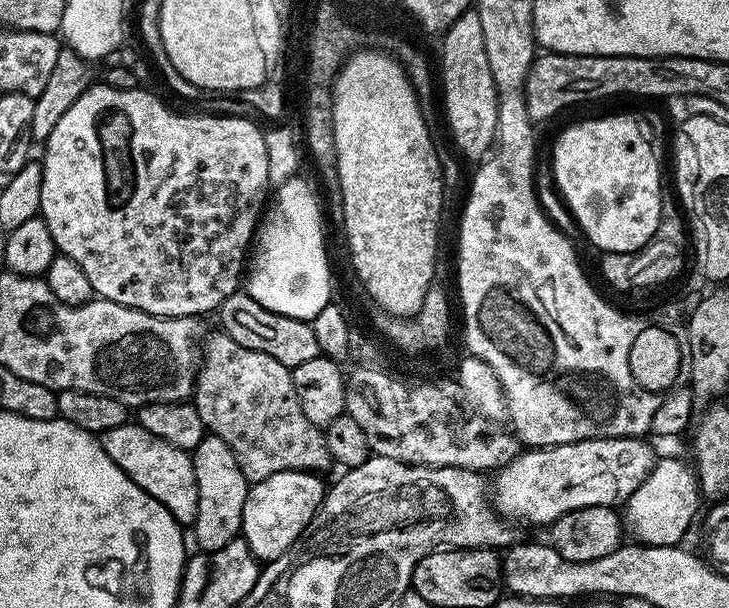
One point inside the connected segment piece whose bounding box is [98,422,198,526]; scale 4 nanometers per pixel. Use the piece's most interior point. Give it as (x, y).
(166, 473)

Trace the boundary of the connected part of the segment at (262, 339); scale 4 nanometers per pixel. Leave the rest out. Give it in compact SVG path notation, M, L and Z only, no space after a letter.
M238 290L226 298L218 309L219 327L225 336L234 338L238 346L246 346L250 350L258 350L262 354L270 354L270 358L282 362L282 366L293 369L302 366L302 362L310 362L310 358L321 355L318 337L314 335L311 323L298 318L290 318L278 314L274 310L266 310L247 291Z

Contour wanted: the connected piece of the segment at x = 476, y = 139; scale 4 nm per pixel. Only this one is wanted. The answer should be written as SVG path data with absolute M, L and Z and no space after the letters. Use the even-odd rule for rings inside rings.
M475 10L463 12L443 33L444 39L444 116L452 131L455 151L461 157L480 162L491 153L496 142L498 126L498 98L494 78L490 74L490 62L486 62L486 42L482 39L482 21Z

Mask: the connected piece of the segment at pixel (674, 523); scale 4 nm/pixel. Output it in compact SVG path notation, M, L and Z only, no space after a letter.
M657 459L638 490L634 490L626 502L626 524L627 527L628 524L632 527L632 532L636 535L633 537L639 543L666 546L679 545L683 541L680 539L687 534L688 527L696 516L696 507L702 504L700 485L696 483L693 469L685 464L680 460Z

